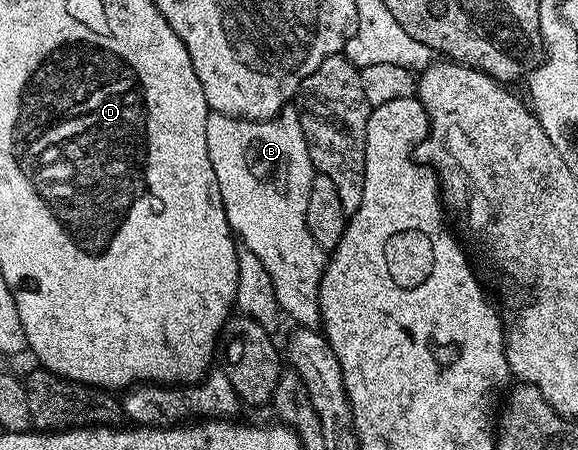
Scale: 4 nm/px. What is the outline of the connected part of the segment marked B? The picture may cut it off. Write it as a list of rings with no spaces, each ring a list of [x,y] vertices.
[[[295,104],[284,106],[276,117],[266,121],[244,121],[239,117],[227,117],[225,113],[209,112],[206,119],[206,147],[210,151],[210,163],[214,163],[214,175],[218,175],[218,191],[222,191],[222,207],[226,207],[226,219],[243,248],[254,251],[262,259],[270,279],[274,283],[274,295],[278,299],[283,316],[300,327],[320,325],[320,284],[326,264],[326,251],[314,243],[307,223],[307,203],[314,170],[306,139],[302,135],[300,112]]]

